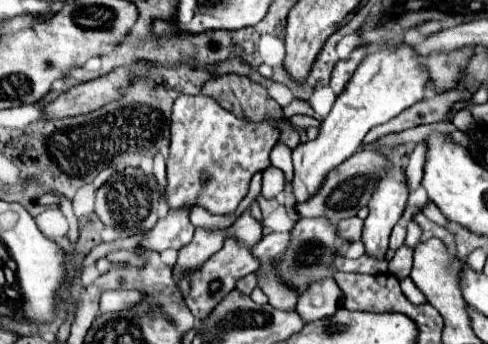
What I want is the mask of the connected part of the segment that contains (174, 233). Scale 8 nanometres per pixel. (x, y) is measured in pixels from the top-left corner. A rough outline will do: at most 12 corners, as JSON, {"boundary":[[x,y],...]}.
{"boundary":[[169,211],[139,247],[181,249],[195,227],[185,211]]}

